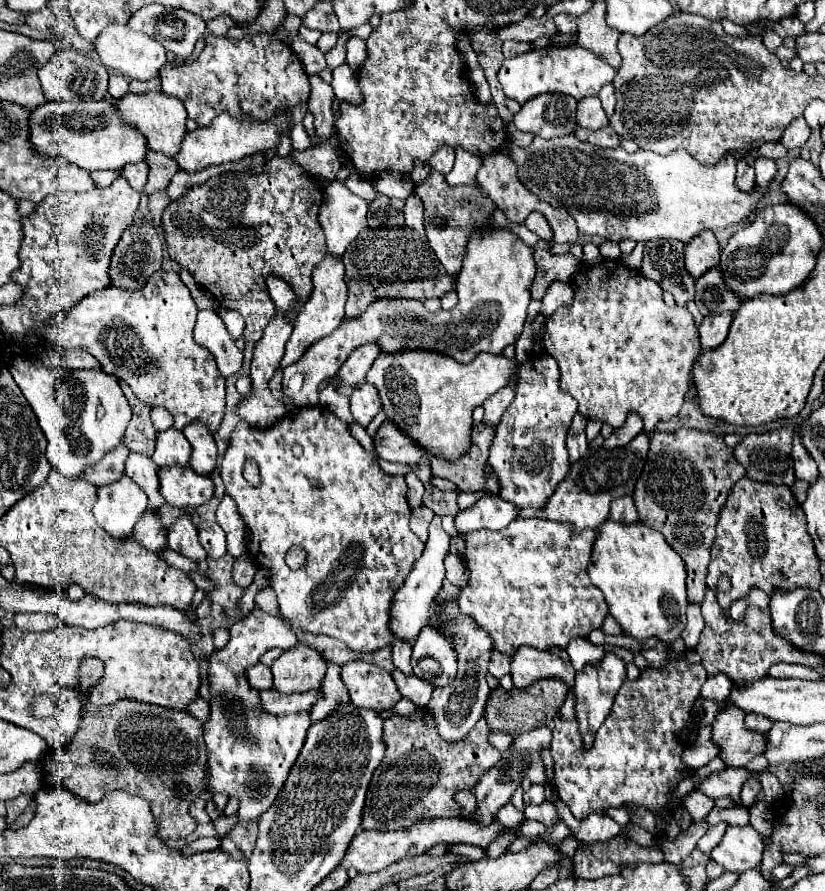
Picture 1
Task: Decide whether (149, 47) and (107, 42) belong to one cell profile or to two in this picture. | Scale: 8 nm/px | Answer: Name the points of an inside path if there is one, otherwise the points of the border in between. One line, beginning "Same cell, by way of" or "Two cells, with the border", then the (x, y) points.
Same cell, by way of (127, 47)

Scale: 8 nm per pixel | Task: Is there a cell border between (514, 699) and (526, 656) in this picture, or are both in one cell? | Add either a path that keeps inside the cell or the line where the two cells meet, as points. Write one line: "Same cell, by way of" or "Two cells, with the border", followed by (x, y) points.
Two cells, with the border (514, 687), (523, 689), (527, 686), (531, 686), (533, 682), (547, 678), (561, 679), (563, 682), (566, 682), (570, 687), (572, 687)

